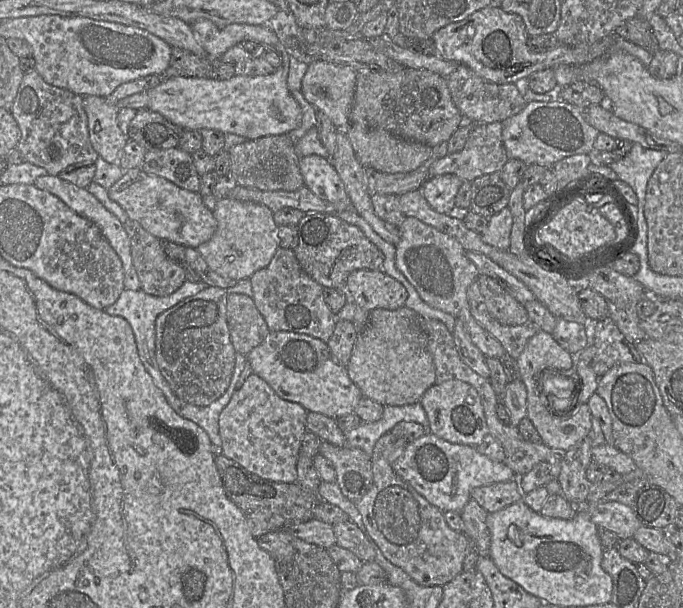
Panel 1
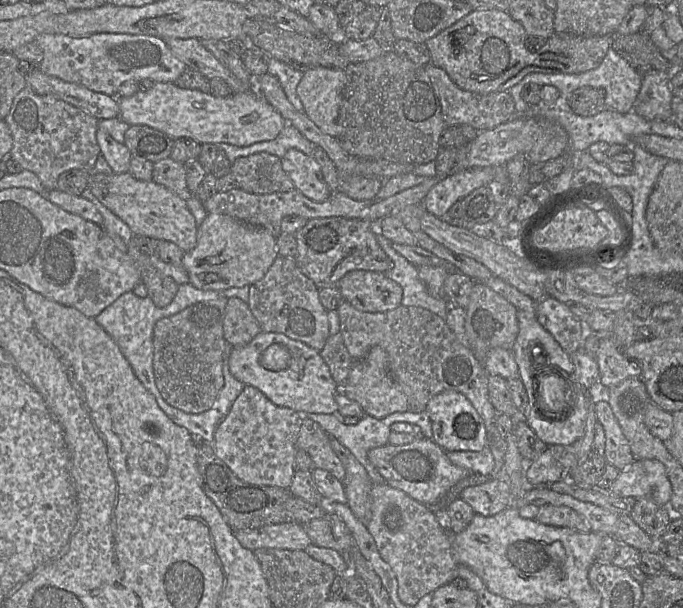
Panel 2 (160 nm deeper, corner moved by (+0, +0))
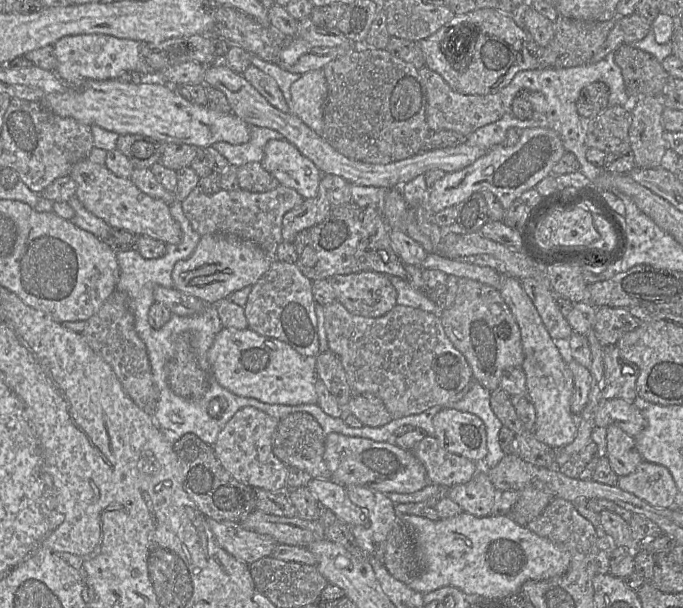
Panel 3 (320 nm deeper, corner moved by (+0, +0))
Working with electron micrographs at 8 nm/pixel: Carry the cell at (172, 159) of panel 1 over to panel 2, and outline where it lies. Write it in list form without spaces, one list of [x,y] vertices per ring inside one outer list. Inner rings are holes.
[[[170,157],[153,163],[152,180],[185,201],[194,196],[187,187],[184,165]]]

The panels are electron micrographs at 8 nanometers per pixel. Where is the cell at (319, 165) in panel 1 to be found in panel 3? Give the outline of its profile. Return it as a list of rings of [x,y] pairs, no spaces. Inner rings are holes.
[[[287,140],[268,141],[260,163],[280,185],[296,190],[304,199],[317,195],[322,173]]]

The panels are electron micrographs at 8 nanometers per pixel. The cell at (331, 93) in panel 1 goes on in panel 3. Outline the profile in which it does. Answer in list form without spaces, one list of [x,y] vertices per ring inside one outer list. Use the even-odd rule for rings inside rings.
[[[323,69],[302,74],[290,87],[291,113],[319,135],[324,127],[323,109],[327,93]]]

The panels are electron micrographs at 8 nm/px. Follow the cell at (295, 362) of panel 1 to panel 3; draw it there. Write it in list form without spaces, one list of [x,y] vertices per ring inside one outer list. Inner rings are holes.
[[[222,328],[208,351],[210,374],[235,395],[267,404],[317,404],[315,357],[304,357],[287,343],[247,328]]]

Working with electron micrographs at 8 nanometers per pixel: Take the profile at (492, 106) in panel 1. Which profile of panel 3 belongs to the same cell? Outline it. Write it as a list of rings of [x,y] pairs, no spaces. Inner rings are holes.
[[[426,66],[420,68],[418,72],[426,88],[426,123],[431,132],[452,130],[464,136],[469,136],[479,128],[500,120],[507,113],[499,93],[463,95],[452,90],[438,73]]]

